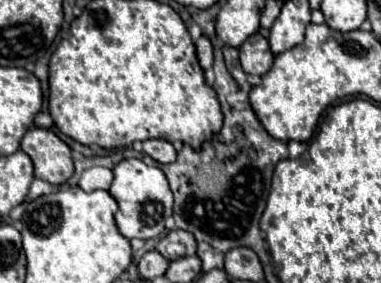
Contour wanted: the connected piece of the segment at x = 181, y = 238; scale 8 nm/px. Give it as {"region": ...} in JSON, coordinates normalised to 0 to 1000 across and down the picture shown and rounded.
{"region":[[[449,813],[433,841],[417,848],[412,883],[438,912],[438,905],[444,905],[444,898],[438,898],[438,869],[444,869],[444,862],[459,862],[459,855],[480,862],[480,869],[491,876],[491,898],[496,898],[496,905],[517,890],[517,848],[512,848],[512,834],[507,834],[501,820],[491,820],[491,813]]]}

